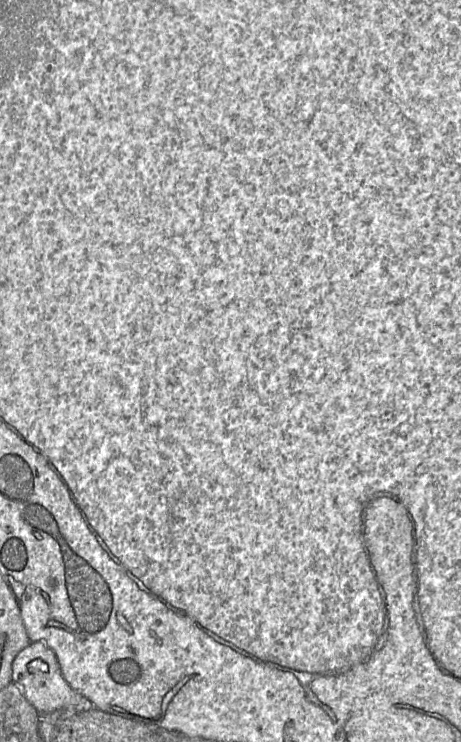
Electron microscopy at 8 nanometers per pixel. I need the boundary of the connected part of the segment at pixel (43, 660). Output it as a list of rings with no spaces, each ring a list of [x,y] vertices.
[[[30,642],[30,644],[21,650],[12,663],[12,682],[22,691],[27,701],[40,713],[48,714],[62,708],[85,709],[89,702],[78,692],[76,692],[64,679],[60,664],[56,654],[44,642]]]

